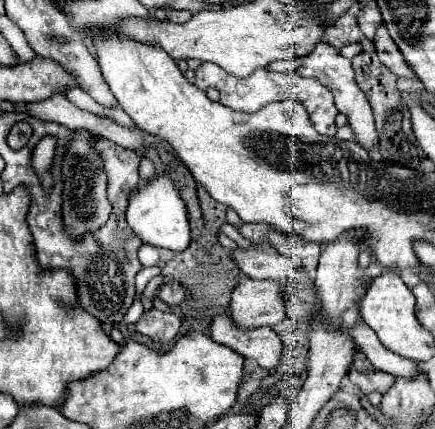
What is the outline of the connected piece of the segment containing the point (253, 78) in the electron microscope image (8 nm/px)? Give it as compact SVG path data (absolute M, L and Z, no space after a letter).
M203 63L195 69L195 85L199 89L207 89L207 87L215 87L221 93L221 103L235 109L235 111L259 111L263 105L273 103L273 101L283 101L283 99L293 99L305 105L305 109L309 113L313 113L313 125L321 135L335 135L337 127L335 127L335 115L339 113L333 105L333 97L331 91L321 85L319 79L313 77L301 77L299 73L275 73L269 69L255 69L255 73L251 73L245 79L239 79L231 73L227 73L225 69L221 69L219 65L209 65Z

